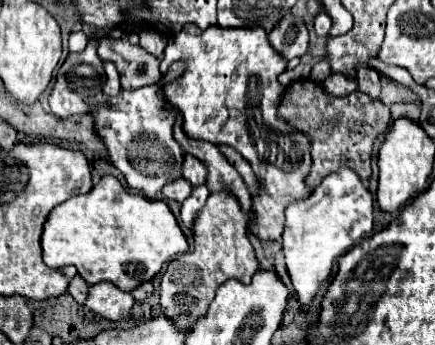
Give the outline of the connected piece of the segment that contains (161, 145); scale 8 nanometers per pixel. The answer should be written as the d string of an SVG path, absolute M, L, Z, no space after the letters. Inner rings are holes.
M178 61L170 67L166 77L158 85L142 87L136 91L120 91L114 99L108 99L106 95L96 95L94 99L90 99L92 105L98 105L94 107L92 115L96 119L98 133L102 135L102 139L106 139L110 161L122 171L132 189L142 191L150 199L156 197L164 185L182 177L184 151L172 135L176 115L164 109L162 99L158 97L160 85L176 79L178 75L182 75L182 71L184 63ZM104 103L110 103L110 107L106 107Z

